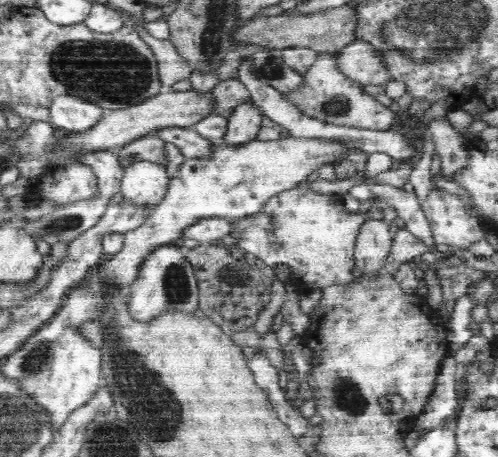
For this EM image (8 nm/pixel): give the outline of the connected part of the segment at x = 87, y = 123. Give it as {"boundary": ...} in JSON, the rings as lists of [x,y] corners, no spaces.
{"boundary":[[[72,95],[55,97],[49,106],[51,125],[63,130],[88,130],[104,116],[103,108]]]}

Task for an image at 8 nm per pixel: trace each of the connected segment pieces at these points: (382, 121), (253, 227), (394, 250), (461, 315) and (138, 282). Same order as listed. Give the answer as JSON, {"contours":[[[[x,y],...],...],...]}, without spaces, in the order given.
{"contours":[[[[336,51],[318,53],[316,62],[313,62],[312,66],[302,74],[304,77],[302,87],[294,92],[282,93],[281,96],[284,96],[284,100],[296,105],[300,112],[325,124],[372,131],[389,130],[394,124],[396,108],[385,107],[381,99],[363,93],[360,87],[364,84],[346,78],[337,69],[336,61]]],[[[296,185],[290,190],[272,196],[268,202],[252,216],[234,221],[234,230],[229,234],[236,238],[236,248],[241,248],[275,268],[278,264],[286,264],[295,274],[295,277],[307,288],[323,289],[333,283],[347,285],[356,278],[351,271],[354,268],[354,250],[360,227],[364,222],[372,219],[382,220],[383,206],[373,205],[364,215],[352,213],[344,209],[339,197],[319,194],[306,185]]],[[[400,229],[393,234],[394,240],[392,240],[392,246],[390,248],[390,254],[383,264],[382,273],[391,275],[398,272],[398,268],[402,263],[408,263],[416,256],[422,256],[422,254],[430,254],[434,250],[426,248],[426,245],[420,242],[419,238],[416,238],[408,229]]],[[[475,285],[470,286],[468,290],[470,292],[467,295],[464,294],[456,299],[453,312],[445,323],[446,341],[450,343],[452,348],[467,344],[474,335],[469,328],[469,320],[471,319],[471,310],[477,305],[474,298]]],[[[181,244],[160,247],[147,254],[133,280],[128,312],[137,322],[152,322],[164,312],[194,314],[199,312],[199,286],[191,264],[185,260]]]]}

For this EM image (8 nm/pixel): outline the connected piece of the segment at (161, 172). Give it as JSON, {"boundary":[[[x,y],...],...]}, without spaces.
{"boundary":[[[144,161],[124,169],[120,191],[124,200],[132,201],[136,208],[154,210],[162,202],[169,184],[165,165]]]}

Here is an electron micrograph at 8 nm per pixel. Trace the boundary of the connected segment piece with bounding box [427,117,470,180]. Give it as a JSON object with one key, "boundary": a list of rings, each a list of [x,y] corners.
{"boundary":[[[447,117],[437,118],[428,124],[435,152],[440,155],[441,168],[445,180],[462,168],[468,168],[470,151],[466,150],[466,139],[449,123]]]}

